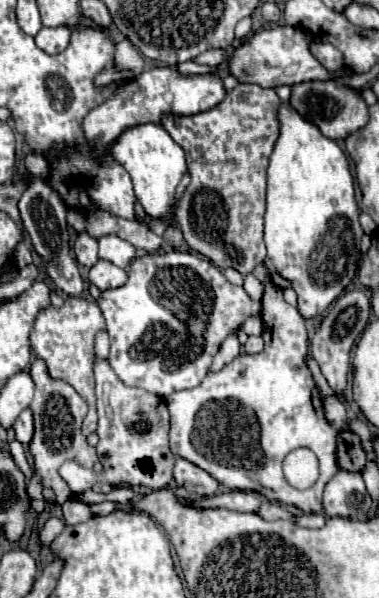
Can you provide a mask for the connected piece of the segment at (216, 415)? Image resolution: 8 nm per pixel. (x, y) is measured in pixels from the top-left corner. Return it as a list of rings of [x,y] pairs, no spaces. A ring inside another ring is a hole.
[[[270,281],[266,283],[266,291],[262,297],[262,321],[270,323],[268,325],[270,329],[266,331],[266,347],[262,353],[238,355],[232,363],[222,367],[220,371],[206,375],[206,379],[198,387],[176,391],[166,399],[170,411],[170,449],[176,457],[182,457],[208,471],[224,487],[240,489],[242,477],[250,477],[256,485],[264,487],[272,499],[286,505],[294,505],[304,513],[318,513],[323,509],[324,487],[338,473],[338,465],[336,465],[338,431],[332,429],[330,423],[326,421],[322,399],[314,385],[312,373],[304,363],[304,357],[308,355],[308,333],[306,333],[304,317],[298,313],[296,307],[284,301],[282,289]],[[298,447],[306,447],[314,451],[320,461],[318,481],[304,491],[288,485],[282,473],[284,457]]]

